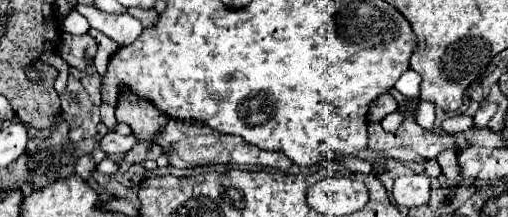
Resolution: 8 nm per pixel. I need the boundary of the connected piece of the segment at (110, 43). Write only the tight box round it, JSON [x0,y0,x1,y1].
[89,29,121,75]

